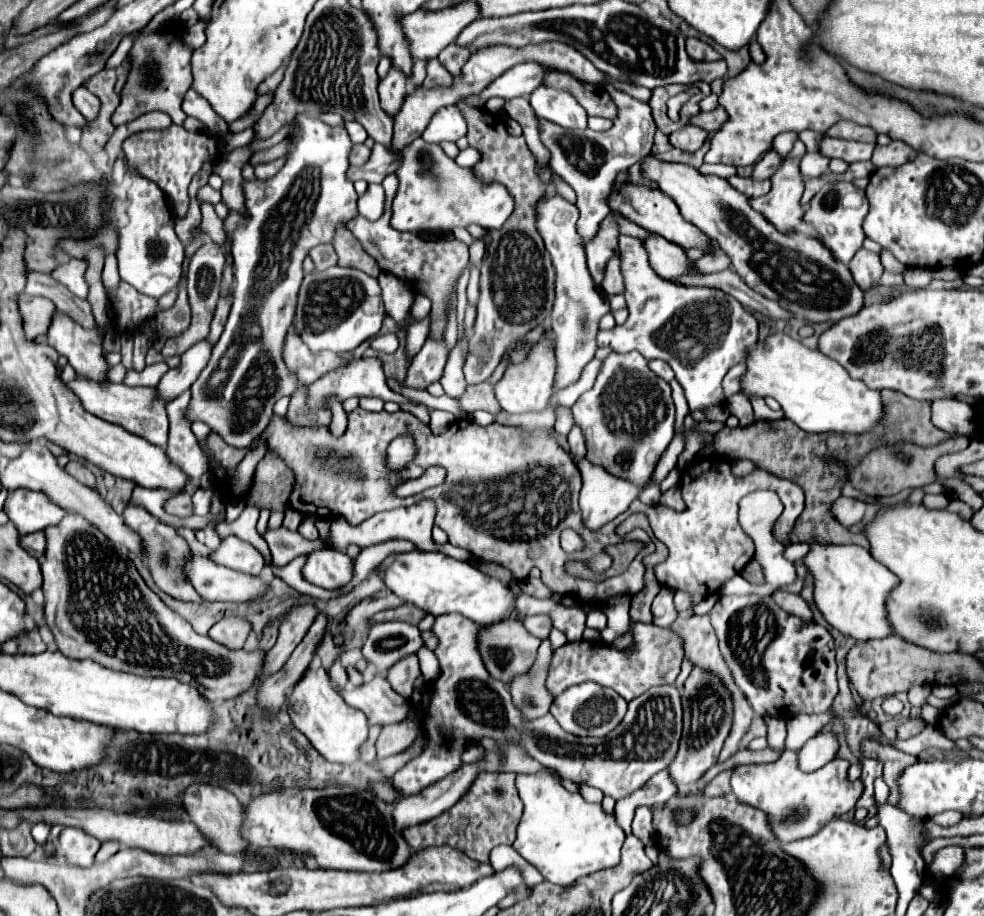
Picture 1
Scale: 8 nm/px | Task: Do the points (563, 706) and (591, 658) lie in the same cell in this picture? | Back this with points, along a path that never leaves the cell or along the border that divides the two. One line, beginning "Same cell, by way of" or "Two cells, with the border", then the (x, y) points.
Two cells, with the border (553, 698), (559, 697), (568, 687), (573, 687), (586, 681), (593, 681), (604, 687), (614, 689), (616, 693), (619, 693), (629, 702)

